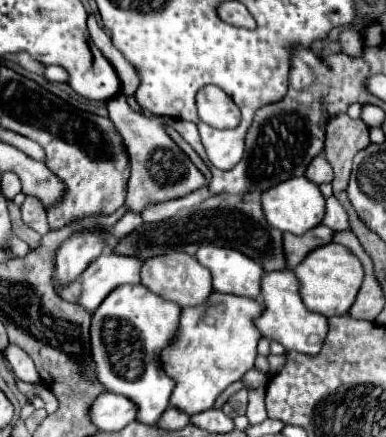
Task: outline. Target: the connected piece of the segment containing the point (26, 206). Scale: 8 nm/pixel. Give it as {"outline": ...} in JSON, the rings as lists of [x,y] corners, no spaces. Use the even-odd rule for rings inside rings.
{"outline":[[[27,197],[25,203],[21,205],[21,213],[23,213],[23,223],[27,223],[39,235],[45,235],[49,231],[47,213],[45,213],[43,205],[37,201],[37,197]]]}

